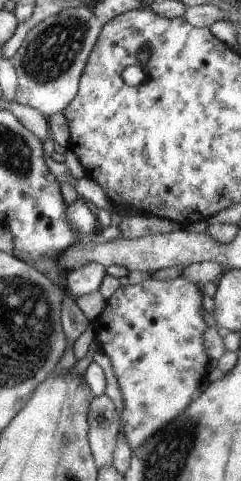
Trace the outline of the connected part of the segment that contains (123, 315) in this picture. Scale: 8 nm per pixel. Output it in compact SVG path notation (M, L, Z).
M181 276L162 281L149 278L135 285L119 286L93 322L93 340L97 342L99 352L108 356L122 394L124 438L132 451L172 421L192 401L189 396L205 381L205 374L212 365L203 348L202 336L206 325L201 317L200 290L200 286Z

